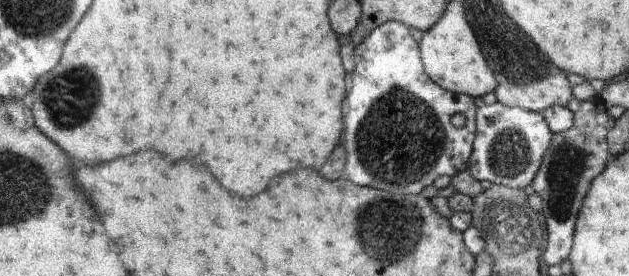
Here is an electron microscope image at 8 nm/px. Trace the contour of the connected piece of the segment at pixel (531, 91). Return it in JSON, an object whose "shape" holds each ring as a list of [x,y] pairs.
{"shape":[[[563,71],[524,85],[498,85],[498,102],[533,112],[542,113],[546,108],[554,106],[566,107],[572,98],[572,84],[564,77]]]}

